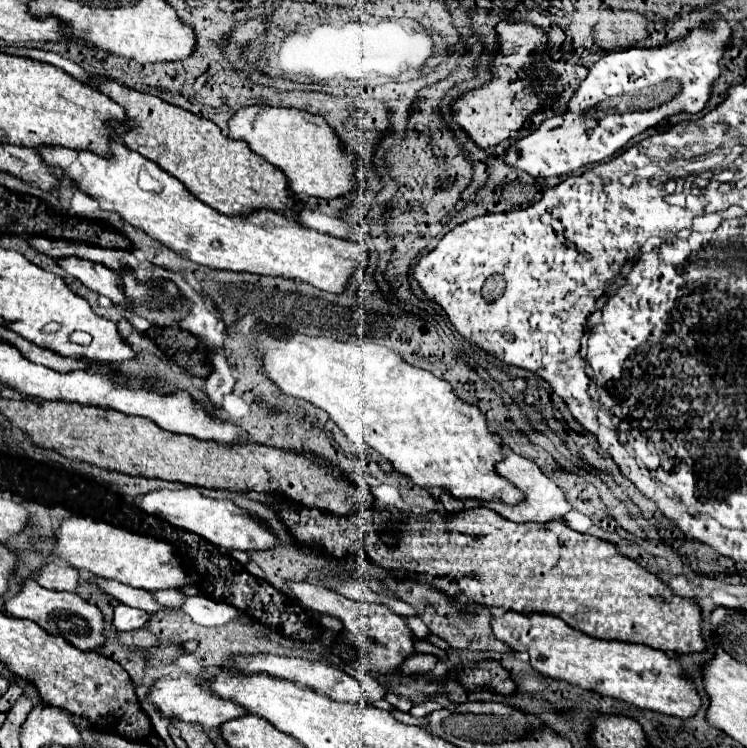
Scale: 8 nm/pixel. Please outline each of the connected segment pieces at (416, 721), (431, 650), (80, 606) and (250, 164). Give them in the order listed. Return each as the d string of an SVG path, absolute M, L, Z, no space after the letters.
M394 709L391 713L395 716L396 720L403 722L407 725L416 725L416 726L424 726L426 724L425 718L415 718L410 716L410 714L406 714L404 712L399 711L398 709Z
M418 638L415 640L415 652L433 654L442 661L446 661L448 659L448 655L444 650L434 646L426 640L420 640Z
M26 578L20 586L20 592L16 596L12 596L6 604L4 610L10 616L16 618L26 618L36 622L42 630L46 630L48 634L54 636L64 636L72 646L88 652L88 650L96 650L98 646L104 644L104 624L102 624L102 612L84 602L78 594L72 592L56 592L56 590L46 590L42 588L38 582L34 582L32 578Z
M90 78L88 84L124 108L126 120L112 122L110 126L126 148L154 160L160 168L176 176L192 194L196 194L198 200L218 212L248 214L256 208L288 210L294 206L294 198L286 188L284 172L248 150L246 142L224 136L214 122L178 106L170 106L158 96L130 90L118 80Z

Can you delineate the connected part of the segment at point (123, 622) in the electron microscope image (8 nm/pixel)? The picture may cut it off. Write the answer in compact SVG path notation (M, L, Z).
M118 604L118 606L114 608L114 620L112 620L112 622L114 622L116 630L126 632L126 630L144 628L146 622L148 622L148 618L150 618L150 614L138 610L138 608L130 608L130 606L126 606L126 604Z

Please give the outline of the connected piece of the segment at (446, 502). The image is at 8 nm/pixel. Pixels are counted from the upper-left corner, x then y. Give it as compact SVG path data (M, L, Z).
M446 491L442 492L440 501L442 502L447 513L459 513L464 510L463 501L452 497Z

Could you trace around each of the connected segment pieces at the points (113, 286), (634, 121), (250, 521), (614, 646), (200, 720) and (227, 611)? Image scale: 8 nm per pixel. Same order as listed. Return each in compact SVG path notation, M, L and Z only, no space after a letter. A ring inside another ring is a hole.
M64 256L64 258L58 258L56 262L66 274L78 278L86 288L108 296L116 306L128 304L120 290L120 282L118 282L116 274L110 268L106 268L104 264L90 262L90 260L78 258L78 256Z
M714 18L712 26L708 30L694 28L688 36L678 38L666 46L660 48L628 48L612 54L604 54L588 72L588 78L582 80L578 90L568 102L568 108L564 114L552 116L544 120L536 130L532 130L528 136L516 140L506 154L502 156L506 166L514 170L528 172L534 178L550 178L550 176L564 176L572 174L574 170L602 162L610 158L616 150L626 146L628 140L632 140L636 134L644 132L650 126L656 126L662 118L668 118L678 112L690 112L698 114L704 104L708 102L712 82L720 76L718 60L722 58L722 50L726 44L730 44L730 26L722 18ZM594 110L590 116L584 112Z
M186 488L186 490L152 490L148 494L136 496L136 504L142 510L150 512L150 514L158 514L160 518L170 522L172 526L178 526L182 530L198 534L200 538L204 538L206 542L210 542L214 546L236 548L236 550L248 552L248 550L274 548L278 544L274 534L268 532L268 528L264 528L248 512L244 512L242 508L232 504L230 500L206 498L196 488Z
M508 610L504 614L492 614L490 626L492 634L514 652L528 652L530 666L542 676L564 680L584 690L598 692L600 696L618 698L668 716L690 718L700 708L700 696L682 674L682 666L662 650L622 640L594 638L570 628L564 620L546 614L526 616Z
M180 674L176 678L172 676L164 676L156 682L152 682L152 686L148 688L148 702L152 702L162 718L166 720L180 720L180 722L188 722L188 724L198 724L202 726L204 730L210 730L210 728L216 728L232 718L238 718L238 716L244 716L246 710L234 702L228 702L228 700L222 700L210 692L206 692L200 684L200 678L194 676L194 674Z
M186 596L182 610L202 626L222 626L232 618L240 618L242 614L234 610L234 606L224 602L214 602L208 596Z

